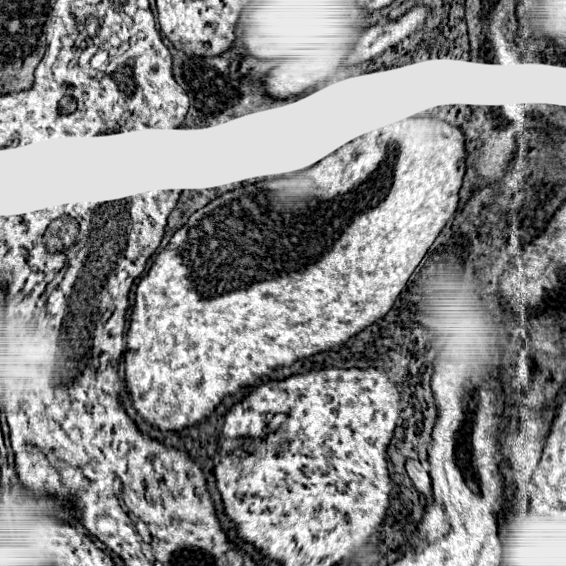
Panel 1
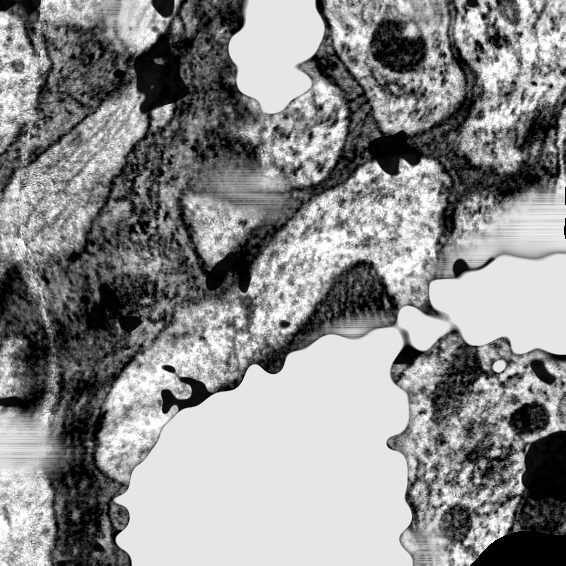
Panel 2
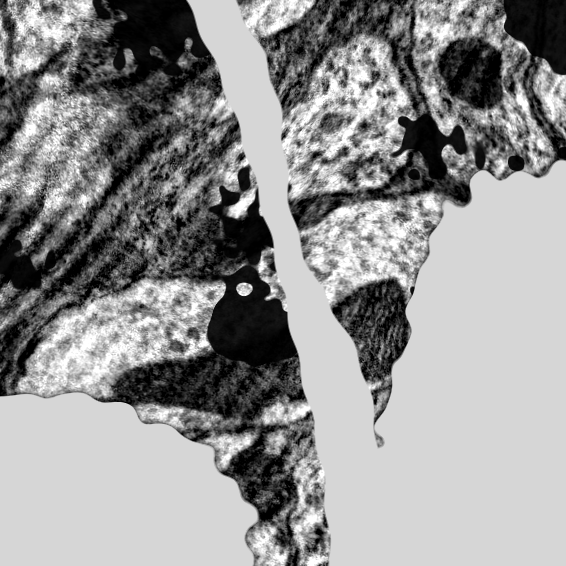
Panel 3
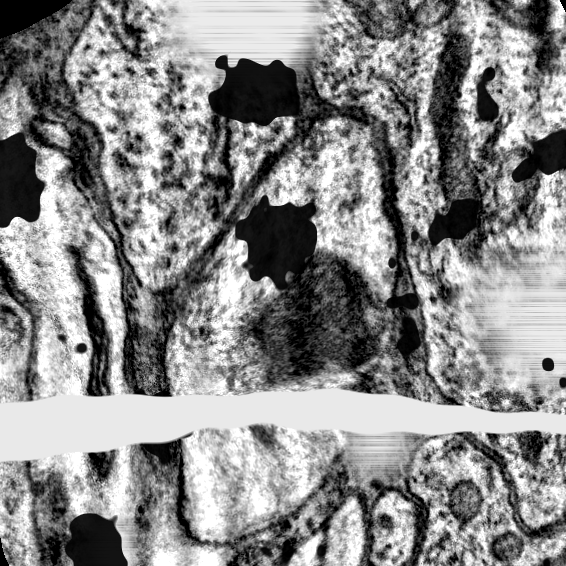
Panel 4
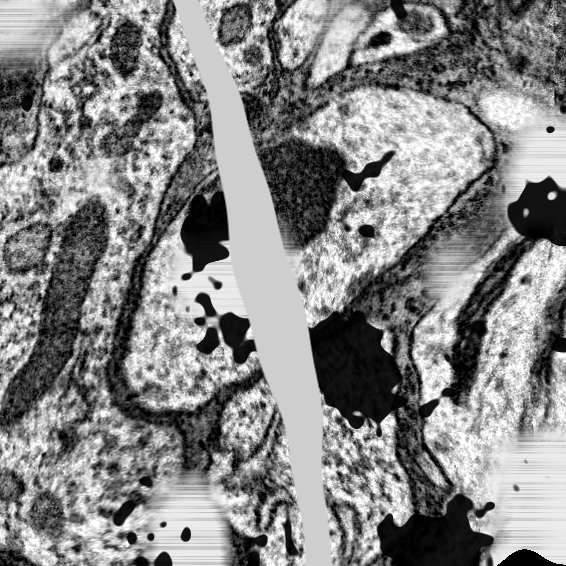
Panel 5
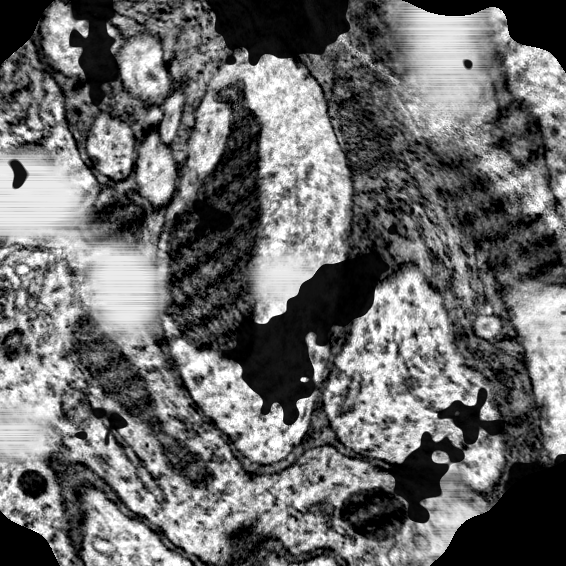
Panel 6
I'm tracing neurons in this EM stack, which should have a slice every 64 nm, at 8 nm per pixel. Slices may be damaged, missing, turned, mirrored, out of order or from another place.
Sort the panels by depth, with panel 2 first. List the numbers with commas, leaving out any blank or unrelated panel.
2, 3, 6, 1, 5, 4

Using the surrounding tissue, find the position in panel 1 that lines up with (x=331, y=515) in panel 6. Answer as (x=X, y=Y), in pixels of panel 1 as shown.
(x=158, y=542)

